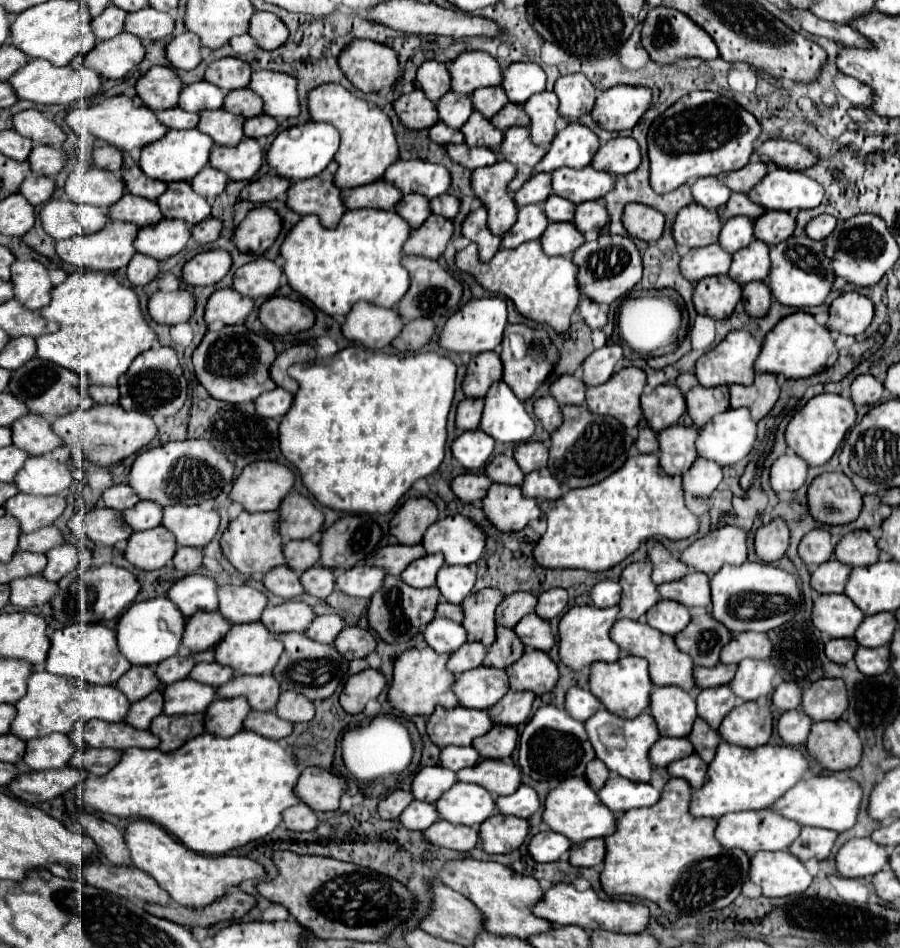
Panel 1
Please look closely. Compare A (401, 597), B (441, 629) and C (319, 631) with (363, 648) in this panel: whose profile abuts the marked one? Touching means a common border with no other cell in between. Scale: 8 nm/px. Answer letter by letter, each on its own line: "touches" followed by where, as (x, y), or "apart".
A: touches (373, 633)
B: apart
C: touches (339, 634)

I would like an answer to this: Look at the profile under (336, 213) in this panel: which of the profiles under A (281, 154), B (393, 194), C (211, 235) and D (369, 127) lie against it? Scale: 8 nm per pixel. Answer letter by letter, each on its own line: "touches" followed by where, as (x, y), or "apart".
A: touches (314, 176)
B: touches (343, 200)
C: apart
D: touches (335, 173)

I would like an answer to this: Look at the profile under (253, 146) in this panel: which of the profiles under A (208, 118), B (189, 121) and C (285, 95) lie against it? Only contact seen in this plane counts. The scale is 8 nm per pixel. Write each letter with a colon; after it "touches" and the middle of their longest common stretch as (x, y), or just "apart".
A: touches (230, 145)
B: apart
C: apart

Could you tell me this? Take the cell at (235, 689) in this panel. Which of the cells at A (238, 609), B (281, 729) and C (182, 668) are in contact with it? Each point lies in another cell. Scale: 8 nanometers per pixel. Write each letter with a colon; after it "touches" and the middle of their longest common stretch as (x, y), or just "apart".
A: apart
B: touches (262, 710)
C: apart

